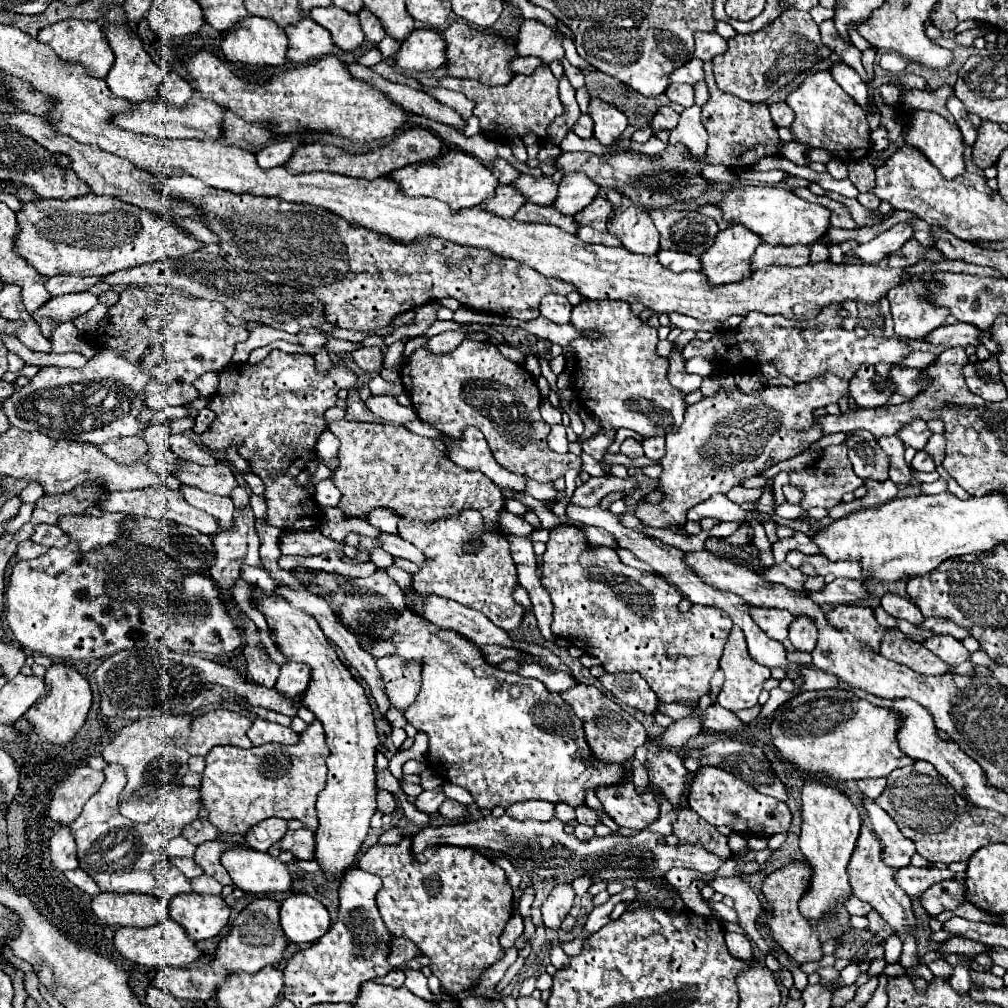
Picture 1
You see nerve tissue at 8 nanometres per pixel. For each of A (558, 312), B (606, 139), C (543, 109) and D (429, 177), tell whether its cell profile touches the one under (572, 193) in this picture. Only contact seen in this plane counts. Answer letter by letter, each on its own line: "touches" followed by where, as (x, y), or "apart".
A: apart
B: apart
C: apart
D: apart

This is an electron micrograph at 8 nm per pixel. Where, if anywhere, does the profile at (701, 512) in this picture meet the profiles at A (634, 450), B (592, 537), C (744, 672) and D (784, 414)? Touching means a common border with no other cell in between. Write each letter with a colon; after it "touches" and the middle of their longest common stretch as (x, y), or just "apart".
A: apart
B: apart
C: apart
D: touches (704, 501)

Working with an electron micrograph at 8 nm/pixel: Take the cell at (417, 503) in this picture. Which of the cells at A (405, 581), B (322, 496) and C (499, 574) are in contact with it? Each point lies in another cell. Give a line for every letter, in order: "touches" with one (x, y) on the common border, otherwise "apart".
A: apart
B: touches (338, 489)
C: touches (454, 516)

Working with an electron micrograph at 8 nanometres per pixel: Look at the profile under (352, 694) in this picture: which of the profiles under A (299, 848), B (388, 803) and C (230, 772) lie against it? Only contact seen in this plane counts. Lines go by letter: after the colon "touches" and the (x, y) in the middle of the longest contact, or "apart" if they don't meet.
A: touches (315, 844)
B: touches (375, 799)
C: touches (327, 771)

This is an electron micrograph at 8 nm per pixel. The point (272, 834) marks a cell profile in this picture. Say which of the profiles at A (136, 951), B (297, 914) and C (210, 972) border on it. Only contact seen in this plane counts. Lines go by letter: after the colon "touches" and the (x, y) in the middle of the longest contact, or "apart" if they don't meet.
A: apart
B: apart
C: apart

